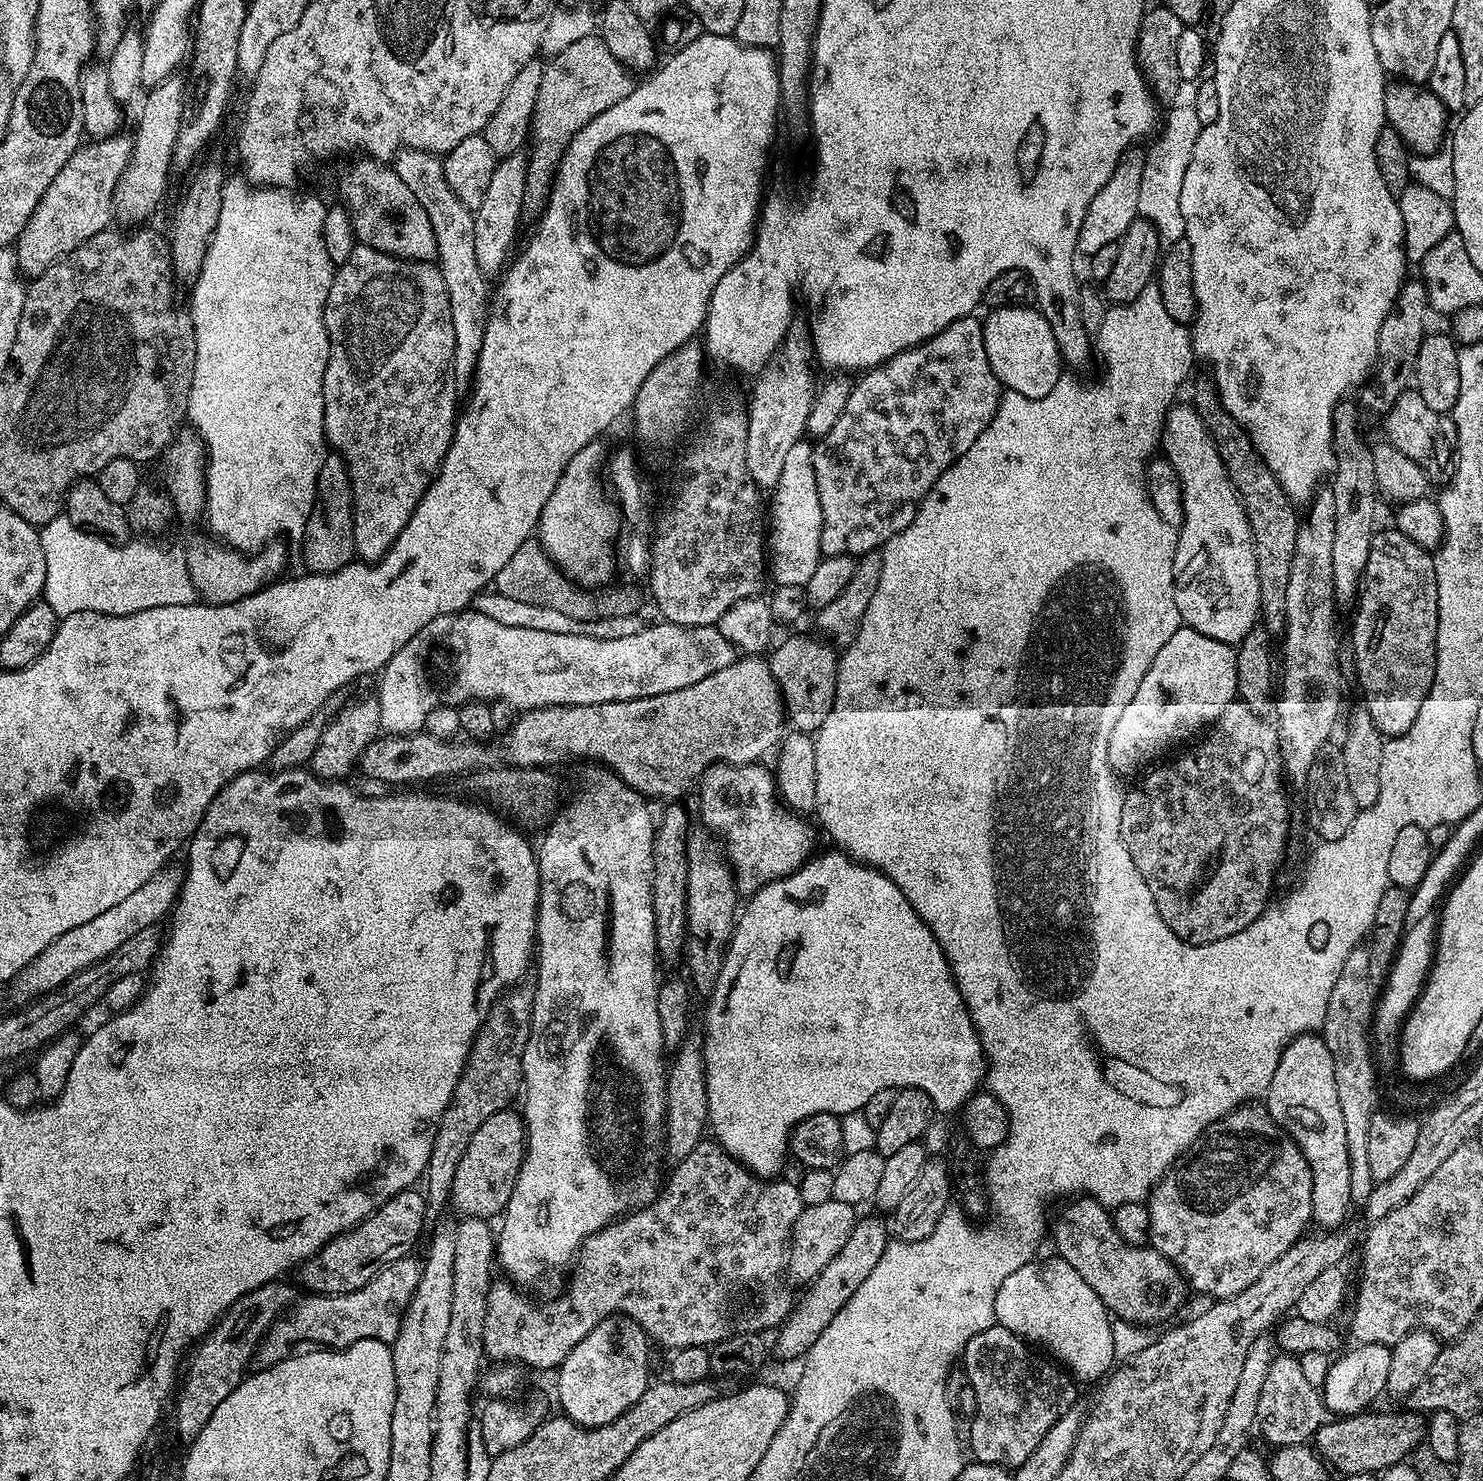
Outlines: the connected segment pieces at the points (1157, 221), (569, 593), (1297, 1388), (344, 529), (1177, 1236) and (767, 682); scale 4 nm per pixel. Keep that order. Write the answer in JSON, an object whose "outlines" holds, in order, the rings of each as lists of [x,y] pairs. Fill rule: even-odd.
{"outlines":[[[[1191,103],[1174,105],[1168,117],[1165,120],[1163,117],[1162,127],[1151,141],[1152,149],[1143,157],[1144,169],[1139,183],[1137,210],[1143,219],[1156,227],[1156,233],[1168,242],[1184,239],[1184,219],[1180,205],[1182,178],[1186,178],[1186,166],[1190,166],[1190,154],[1194,154],[1194,142],[1198,142],[1201,127]]],[[[532,540],[522,542],[522,546],[518,546],[514,558],[510,558],[506,566],[502,566],[494,584],[495,587],[500,587],[501,594],[508,600],[533,604],[536,608],[549,608],[560,616],[568,616],[567,619],[572,622],[576,619],[600,620],[602,616],[602,610],[596,605],[592,594],[585,594],[579,587],[574,586],[573,581],[569,580]]],[[[1280,1354],[1272,1361],[1258,1401],[1256,1424],[1272,1446],[1303,1444],[1311,1441],[1316,1431],[1326,1423],[1326,1409],[1321,1389],[1310,1386],[1302,1374],[1302,1366],[1295,1355]]],[[[328,454],[321,459],[316,479],[316,501],[310,518],[304,527],[304,564],[309,573],[333,572],[353,563],[356,556],[354,546],[354,514],[352,513],[352,483],[348,467],[339,454]]],[[[1249,1102],[1235,1108],[1230,1114],[1226,1114],[1221,1120],[1215,1122],[1191,1144],[1186,1151],[1181,1154],[1175,1162],[1169,1166],[1156,1182],[1156,1187],[1152,1189],[1146,1200],[1146,1207],[1149,1214],[1148,1237],[1151,1247],[1155,1248],[1160,1255],[1165,1256],[1169,1262],[1175,1264],[1180,1269],[1185,1281],[1196,1292],[1205,1292],[1208,1298],[1223,1298],[1233,1296],[1250,1282],[1258,1282],[1258,1274],[1270,1266],[1270,1262],[1278,1262],[1290,1246],[1294,1246],[1301,1236],[1305,1235],[1307,1224],[1313,1223],[1312,1219],[1312,1199],[1314,1198],[1314,1186],[1312,1185],[1312,1171],[1308,1165],[1308,1158],[1303,1147],[1296,1145],[1297,1137],[1285,1128],[1280,1127],[1278,1122],[1268,1113],[1267,1107],[1260,1102]]],[[[748,656],[736,658],[732,664],[725,669],[718,670],[717,673],[710,674],[709,677],[693,685],[686,686],[685,689],[673,690],[670,693],[658,694],[656,697],[644,697],[630,701],[610,701],[602,705],[578,705],[570,706],[550,706],[549,708],[532,708],[529,712],[520,712],[515,717],[512,726],[503,735],[504,738],[504,760],[503,763],[517,768],[535,768],[537,766],[556,766],[559,760],[564,760],[567,756],[589,756],[590,759],[600,759],[607,769],[615,772],[628,787],[640,793],[645,798],[653,801],[664,800],[663,802],[680,802],[685,798],[688,791],[697,787],[698,781],[708,769],[716,764],[755,764],[763,761],[764,755],[768,751],[775,749],[786,735],[786,713],[784,710],[784,698],[780,694],[780,688],[776,685],[776,679],[772,673],[771,663],[764,658]]]]}

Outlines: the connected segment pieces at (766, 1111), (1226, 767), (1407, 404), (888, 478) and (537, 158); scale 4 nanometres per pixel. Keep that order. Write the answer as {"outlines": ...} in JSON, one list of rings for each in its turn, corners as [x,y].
{"outlines":[[[[821,851],[813,855],[794,874],[770,882],[747,897],[745,904],[748,905],[745,908],[743,905],[739,913],[732,938],[726,945],[724,963],[710,993],[712,1001],[704,1012],[702,1035],[711,1135],[735,1160],[765,1178],[776,1178],[783,1173],[780,1171],[784,1168],[784,1155],[787,1157],[790,1152],[790,1137],[796,1124],[806,1118],[817,1116],[820,1112],[829,1112],[831,1116],[838,1117],[848,1112],[859,1112],[878,1090],[887,1088],[917,1088],[930,1094],[937,1113],[956,1114],[986,1080],[986,1061],[980,1036],[976,1033],[972,1015],[964,1004],[942,946],[934,938],[930,926],[926,926],[926,922],[922,922],[922,918],[912,911],[906,894],[902,894],[902,890],[898,890],[890,878],[883,876],[877,868],[853,860],[843,851],[835,851]]],[[[1233,702],[1222,710],[1222,714],[1207,729],[1208,737],[1197,748],[1181,754],[1177,760],[1169,764],[1157,763],[1151,770],[1145,771],[1140,784],[1124,792],[1122,806],[1122,842],[1126,850],[1130,850],[1130,858],[1134,858],[1134,866],[1138,866],[1138,874],[1150,886],[1150,894],[1154,894],[1154,906],[1158,906],[1158,914],[1162,914],[1162,922],[1174,930],[1174,934],[1187,944],[1211,946],[1222,938],[1230,938],[1246,926],[1250,926],[1269,907],[1268,895],[1272,892],[1272,879],[1284,860],[1284,847],[1288,844],[1288,796],[1284,793],[1286,776],[1282,771],[1282,753],[1280,751],[1280,733],[1271,723],[1269,725],[1248,704]]],[[[1406,390],[1394,402],[1392,409],[1382,417],[1384,424],[1383,439],[1394,445],[1406,458],[1418,462],[1429,477],[1436,478],[1440,472],[1440,464],[1453,459],[1456,442],[1456,427],[1451,415],[1442,414],[1438,410],[1430,410],[1426,402],[1422,402],[1422,394],[1415,390]]],[[[975,315],[963,316],[958,322],[946,326],[946,330],[939,332],[934,338],[930,338],[924,344],[919,344],[913,348],[908,348],[904,352],[898,353],[894,358],[890,358],[879,368],[867,369],[859,377],[860,381],[852,384],[852,393],[848,396],[848,401],[844,407],[844,412],[834,422],[834,430],[830,434],[819,437],[815,441],[812,453],[814,454],[814,478],[818,478],[818,498],[822,502],[822,542],[820,551],[824,556],[855,556],[857,558],[865,552],[874,552],[883,549],[884,543],[894,534],[906,530],[918,510],[918,506],[924,501],[924,496],[934,486],[934,482],[942,473],[950,467],[986,430],[986,426],[994,418],[994,414],[1000,405],[1002,395],[1002,385],[1000,380],[990,370],[990,362],[986,358],[986,346],[984,345],[984,325]]],[[[599,35],[578,38],[571,46],[566,46],[557,56],[544,64],[542,86],[538,86],[538,102],[532,115],[530,129],[530,149],[528,173],[526,174],[526,194],[524,195],[523,219],[535,222],[540,219],[548,195],[552,193],[552,181],[556,179],[556,169],[570,142],[602,110],[618,106],[626,94],[636,89],[637,81],[633,73],[614,54],[610,54],[606,42]]]]}

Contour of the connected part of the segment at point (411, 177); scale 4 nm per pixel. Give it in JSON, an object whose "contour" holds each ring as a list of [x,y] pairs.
{"contour":[[[404,148],[396,153],[394,167],[398,178],[418,198],[430,226],[434,230],[438,267],[446,282],[446,294],[450,298],[450,322],[454,322],[454,366],[457,385],[464,386],[476,374],[478,354],[482,354],[482,338],[490,307],[490,284],[484,273],[478,270],[478,254],[474,254],[474,212],[450,190],[446,182],[444,161],[435,152],[423,152],[417,148]]]}

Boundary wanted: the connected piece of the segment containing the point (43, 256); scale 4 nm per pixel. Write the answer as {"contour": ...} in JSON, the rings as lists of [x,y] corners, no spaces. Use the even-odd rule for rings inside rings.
{"contour":[[[117,134],[88,143],[77,148],[66,166],[54,174],[54,182],[46,186],[46,194],[42,194],[34,214],[14,241],[16,263],[25,277],[40,276],[55,260],[70,254],[113,223],[112,199],[118,178],[132,157],[132,140]]]}

